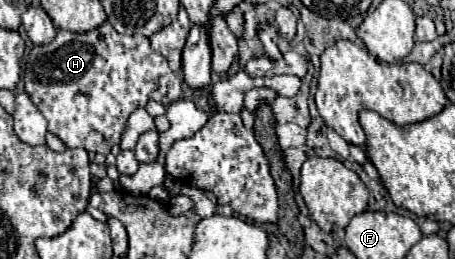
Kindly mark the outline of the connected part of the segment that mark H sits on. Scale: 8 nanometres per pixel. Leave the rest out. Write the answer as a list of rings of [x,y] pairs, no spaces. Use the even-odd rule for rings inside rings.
[[[109,22],[101,24],[89,32],[69,32],[57,30],[53,42],[43,46],[33,46],[23,62],[23,90],[29,94],[31,102],[39,108],[49,124],[49,132],[63,140],[67,148],[83,148],[87,152],[99,152],[107,156],[115,144],[121,142],[125,132],[127,116],[137,108],[145,106],[149,100],[155,100],[163,106],[179,100],[181,96],[181,80],[169,68],[167,60],[155,52],[149,44],[147,36],[127,36],[119,34]]]

